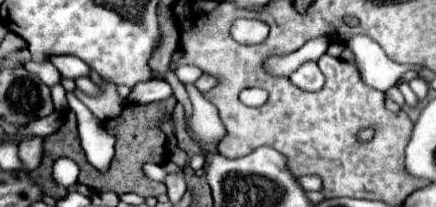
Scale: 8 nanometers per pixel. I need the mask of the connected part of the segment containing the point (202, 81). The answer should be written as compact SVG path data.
M203 73L202 76L195 82L196 88L201 93L205 93L218 84L218 79L212 75Z

